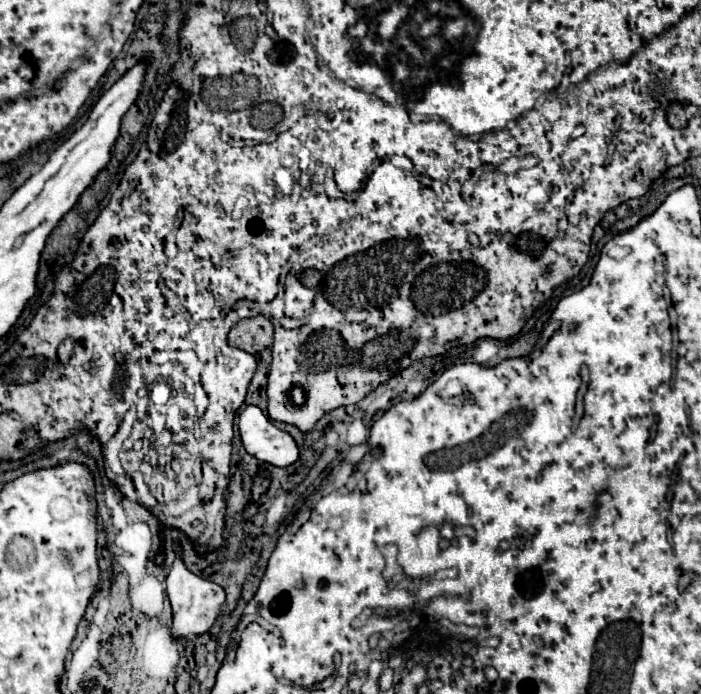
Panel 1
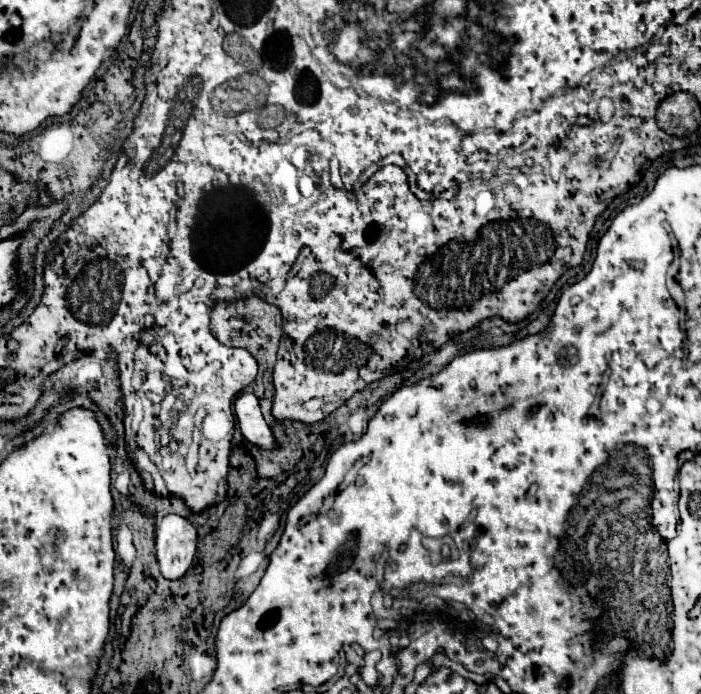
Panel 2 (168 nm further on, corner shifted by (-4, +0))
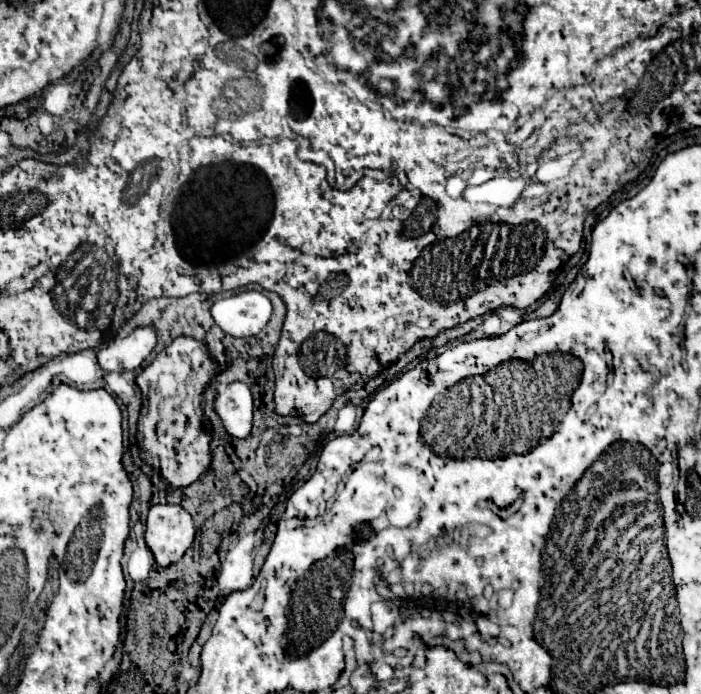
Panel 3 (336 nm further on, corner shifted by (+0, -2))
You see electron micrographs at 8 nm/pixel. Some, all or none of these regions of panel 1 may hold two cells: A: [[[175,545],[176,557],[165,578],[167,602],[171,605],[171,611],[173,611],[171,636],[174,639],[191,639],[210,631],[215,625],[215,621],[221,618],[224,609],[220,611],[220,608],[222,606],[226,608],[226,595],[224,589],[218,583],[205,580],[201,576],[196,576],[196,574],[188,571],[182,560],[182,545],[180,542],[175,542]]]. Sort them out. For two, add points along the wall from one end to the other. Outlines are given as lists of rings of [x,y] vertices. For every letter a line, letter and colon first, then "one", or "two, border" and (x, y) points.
A: one

